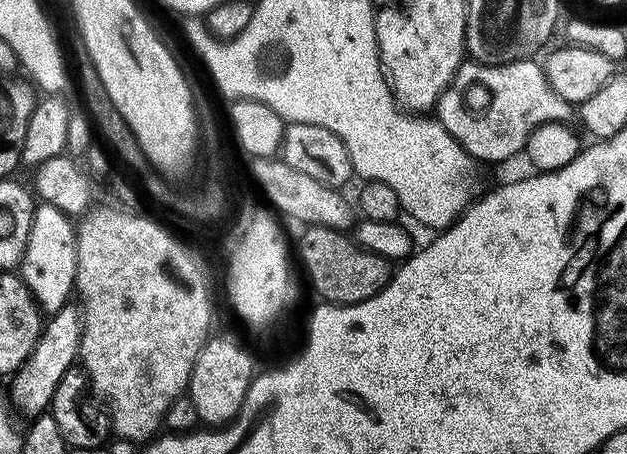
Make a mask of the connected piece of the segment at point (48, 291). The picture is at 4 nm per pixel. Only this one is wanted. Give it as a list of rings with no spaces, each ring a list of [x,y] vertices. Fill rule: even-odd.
[[[45,202],[36,206],[29,229],[29,241],[17,271],[23,284],[33,293],[40,312],[54,313],[72,302],[77,273],[76,234],[76,224],[61,209]]]

